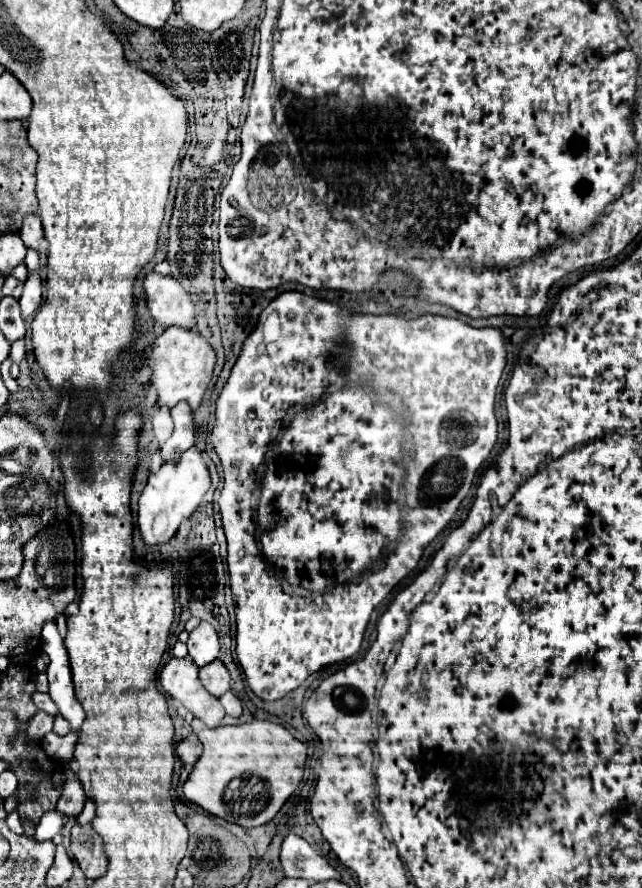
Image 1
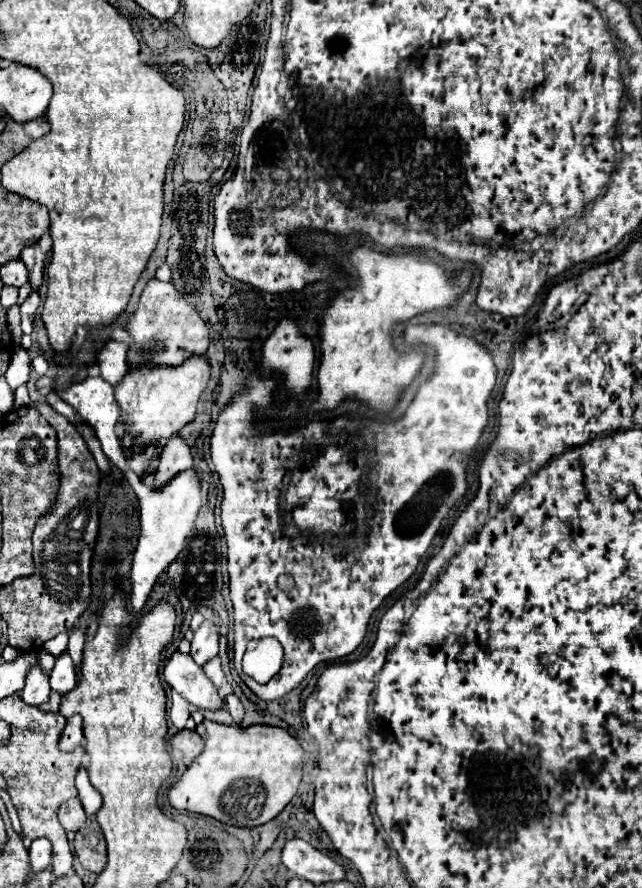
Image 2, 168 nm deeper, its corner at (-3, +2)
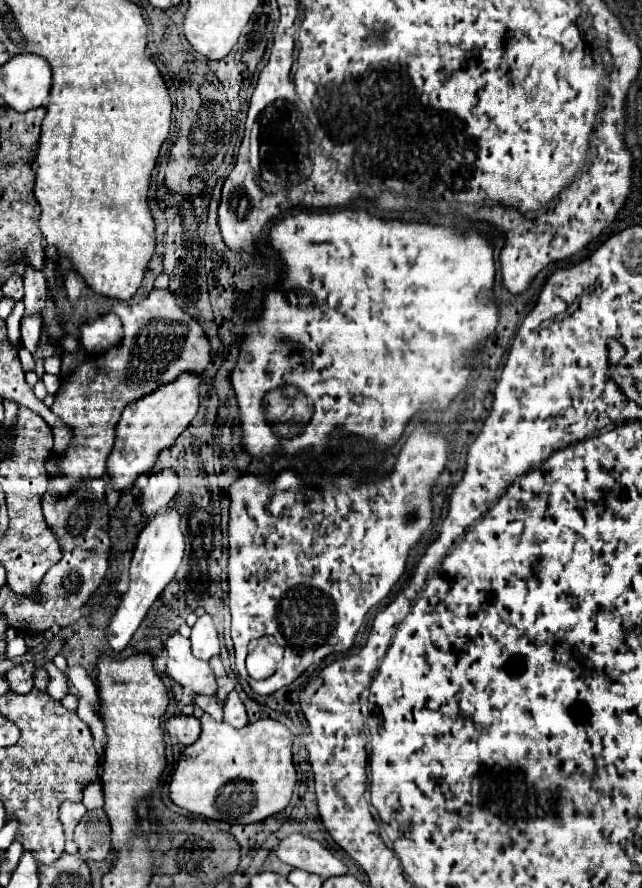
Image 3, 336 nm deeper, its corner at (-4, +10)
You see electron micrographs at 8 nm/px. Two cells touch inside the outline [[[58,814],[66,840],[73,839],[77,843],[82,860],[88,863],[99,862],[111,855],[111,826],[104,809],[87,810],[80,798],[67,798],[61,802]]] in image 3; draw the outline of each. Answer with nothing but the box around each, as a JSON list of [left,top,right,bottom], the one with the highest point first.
[[58,798,88,840],[72,809,111,862]]

